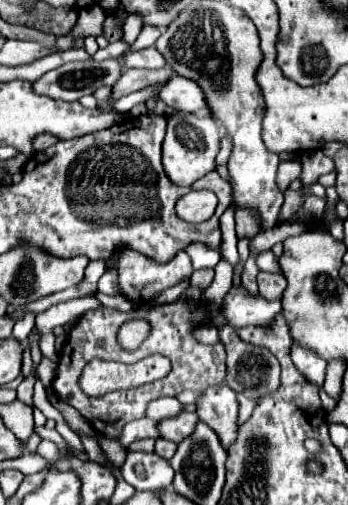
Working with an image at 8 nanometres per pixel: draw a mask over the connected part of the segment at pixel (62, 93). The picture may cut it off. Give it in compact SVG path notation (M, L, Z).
M85 60L85 62L67 62L33 84L37 94L51 96L55 100L79 100L85 94L105 86L113 86L121 76L117 60Z

